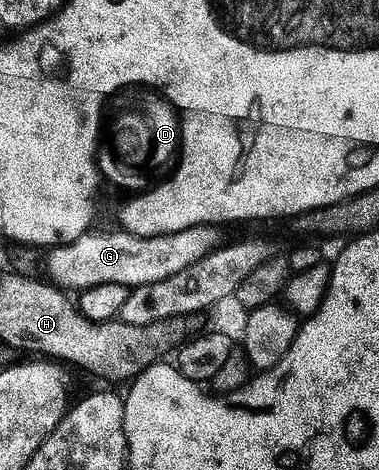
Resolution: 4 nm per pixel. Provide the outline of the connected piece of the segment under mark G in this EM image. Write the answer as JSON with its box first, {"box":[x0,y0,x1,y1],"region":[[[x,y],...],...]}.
{"box":[44,225,219,293],"region":[[[207,225],[171,235],[140,237],[117,229],[91,229],[75,243],[53,248],[45,256],[44,271],[49,282],[67,293],[81,293],[100,285],[124,285],[131,289],[156,285],[156,281],[168,281],[168,277],[184,273],[184,269],[219,250],[218,231],[217,226]]]}

